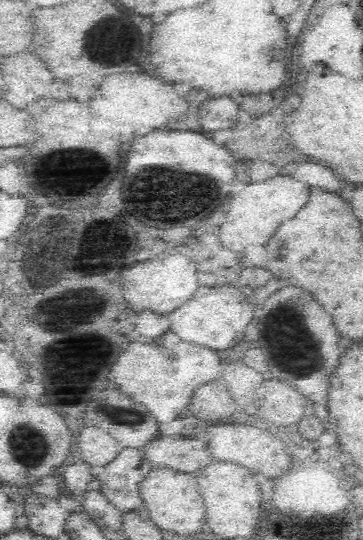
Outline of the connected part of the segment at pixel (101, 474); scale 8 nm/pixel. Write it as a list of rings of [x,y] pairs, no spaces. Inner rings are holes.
[[[123,448],[107,466],[96,472],[97,488],[123,514],[142,512],[139,483],[152,471],[139,448]]]

